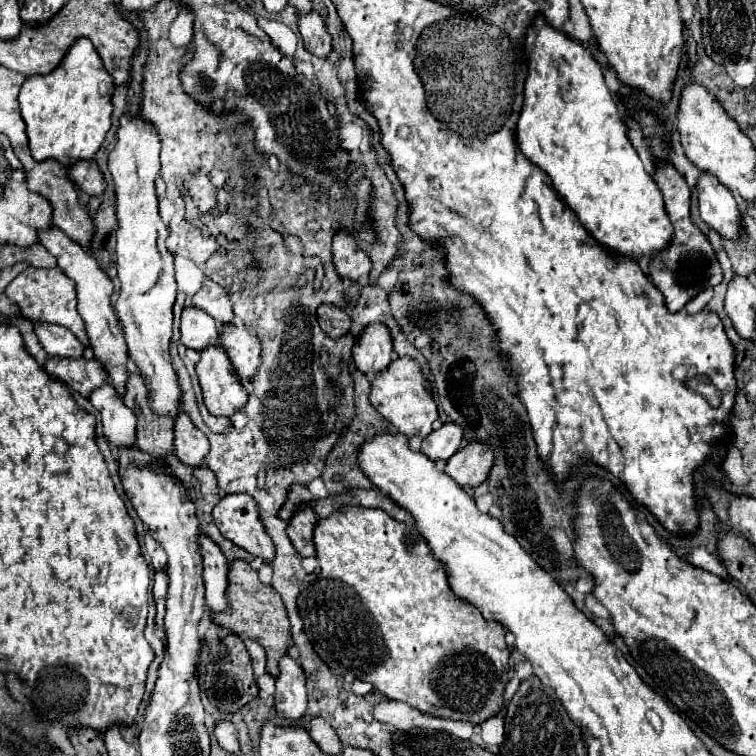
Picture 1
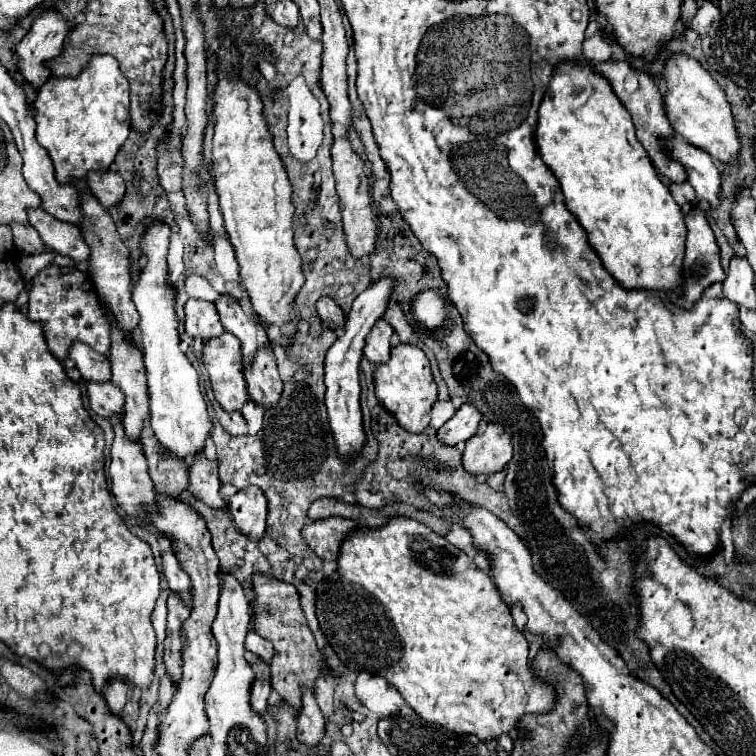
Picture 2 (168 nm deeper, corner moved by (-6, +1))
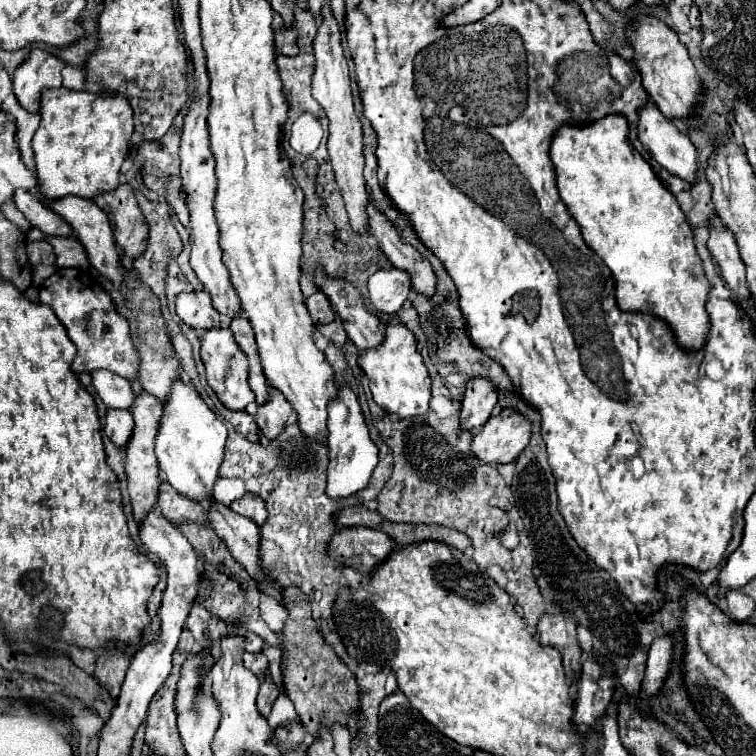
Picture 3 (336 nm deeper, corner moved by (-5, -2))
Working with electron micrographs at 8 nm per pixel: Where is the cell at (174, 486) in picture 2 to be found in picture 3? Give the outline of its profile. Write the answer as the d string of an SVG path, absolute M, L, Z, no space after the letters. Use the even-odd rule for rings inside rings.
M166 481L160 483L160 489L158 489L158 509L160 513L178 523L178 521L184 521L184 519L192 519L196 523L202 523L202 525L210 525L208 519L206 519L206 509L204 505L196 505L196 501L188 501L188 497L180 497L180 493L176 493Z

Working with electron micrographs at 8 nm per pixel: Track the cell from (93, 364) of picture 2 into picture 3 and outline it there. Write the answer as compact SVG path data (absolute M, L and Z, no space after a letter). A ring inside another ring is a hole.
M94 369L90 377L92 377L92 387L96 389L96 393L100 395L106 407L130 409L134 393L130 389L130 383L124 377L108 369Z

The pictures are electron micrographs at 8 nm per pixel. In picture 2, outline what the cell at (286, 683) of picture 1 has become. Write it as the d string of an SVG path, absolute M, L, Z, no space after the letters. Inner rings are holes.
M305 690L303 708L299 712L297 738L307 746L315 746L323 736L325 736L325 718L315 702L315 694L311 690Z

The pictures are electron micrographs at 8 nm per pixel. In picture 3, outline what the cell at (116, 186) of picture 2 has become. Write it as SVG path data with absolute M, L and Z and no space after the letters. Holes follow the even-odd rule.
M118 185L108 193L100 193L92 199L110 219L116 243L122 247L128 259L134 259L144 251L148 239L148 227L144 223L142 211L136 203L130 185Z

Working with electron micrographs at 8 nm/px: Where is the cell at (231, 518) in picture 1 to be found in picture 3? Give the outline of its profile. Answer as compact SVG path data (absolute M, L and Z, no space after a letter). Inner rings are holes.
M246 493L242 499L234 501L230 505L230 509L244 515L244 517L248 517L248 519L252 519L252 521L256 521L256 525L264 525L266 517L268 517L264 501L260 497L256 497L254 493Z

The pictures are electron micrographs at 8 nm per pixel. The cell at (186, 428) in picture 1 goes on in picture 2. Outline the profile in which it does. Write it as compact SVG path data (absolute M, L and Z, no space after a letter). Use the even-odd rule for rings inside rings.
M203 454L189 468L189 478L191 478L189 480L189 492L195 498L203 500L209 508L227 510L227 502L219 494L221 482L219 482L219 476L217 476L217 462L209 462Z

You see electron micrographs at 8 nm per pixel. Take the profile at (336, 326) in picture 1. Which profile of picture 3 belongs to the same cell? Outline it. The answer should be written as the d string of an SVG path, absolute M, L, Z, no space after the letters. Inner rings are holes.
M316 291L314 295L310 295L306 299L306 307L308 307L308 313L316 325L328 325L336 319L332 305L330 305L328 297L324 297L322 291Z

